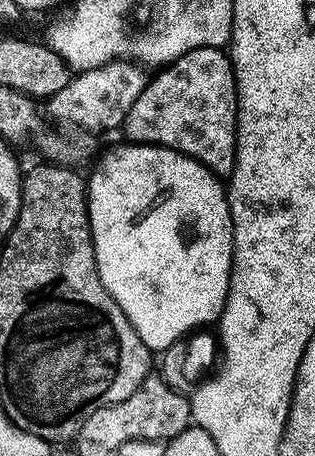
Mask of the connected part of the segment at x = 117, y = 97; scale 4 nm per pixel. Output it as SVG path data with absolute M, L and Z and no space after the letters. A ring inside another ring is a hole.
M126 57L110 61L99 68L81 70L60 91L49 96L48 111L60 120L69 120L88 131L117 130L140 97L140 92L144 91L149 78L148 73Z

